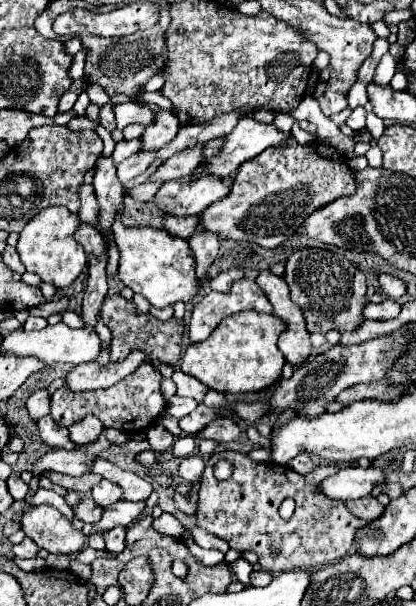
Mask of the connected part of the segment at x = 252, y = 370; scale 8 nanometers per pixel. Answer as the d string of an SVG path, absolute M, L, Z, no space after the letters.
M241 312L235 316L227 316L221 320L217 330L203 342L191 344L187 352L183 354L179 366L167 366L159 360L151 362L153 368L163 376L171 378L175 370L181 370L185 374L195 376L205 386L217 392L261 392L269 386L273 386L281 378L283 370L283 354L277 348L277 340L281 332L287 330L287 324L273 314L259 314L259 312Z

